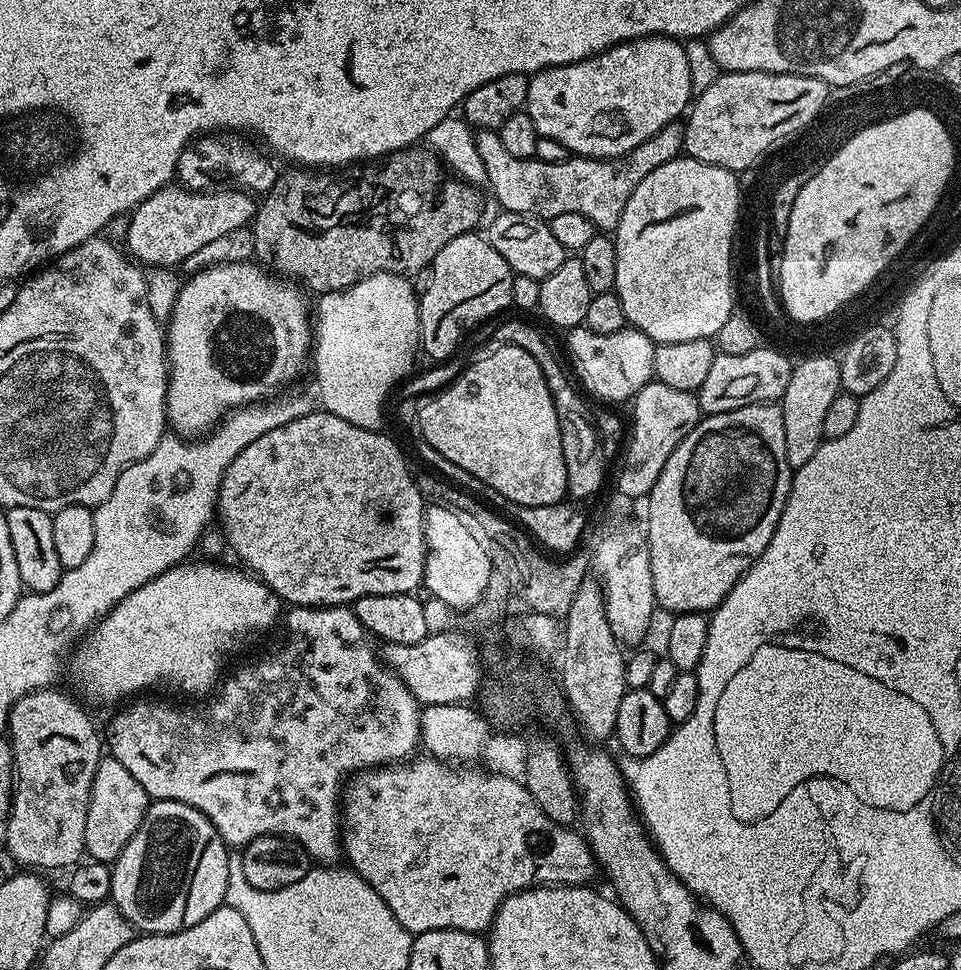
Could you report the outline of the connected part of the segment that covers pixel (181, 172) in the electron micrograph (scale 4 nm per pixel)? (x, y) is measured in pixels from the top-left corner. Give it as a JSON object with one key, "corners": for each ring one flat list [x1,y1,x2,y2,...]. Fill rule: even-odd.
{"corners":[[201,134,184,149,180,155,176,167,175,179,189,192,206,192,215,189,217,186,227,186,232,190,239,190,249,194,267,194,274,186,278,175,278,168,275,168,266,157,260,152,255,152,247,144,245,137,240,134]]}

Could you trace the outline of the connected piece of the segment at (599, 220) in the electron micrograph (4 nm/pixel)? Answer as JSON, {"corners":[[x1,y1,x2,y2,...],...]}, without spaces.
{"corners":[[679,123,667,124,654,138,646,138,642,146,634,146,621,156,609,160,595,160,589,156,569,155,565,160,544,161,537,158,519,160,514,154,506,154,506,146,502,146,499,131,480,130,475,133,478,155,482,157,482,166,486,166,486,184,492,187,492,196,501,205,505,212,539,216,542,220,550,221,554,214,582,214,582,218,590,218,590,222,597,230,614,230,622,218,622,210,626,210,626,202,630,202,630,194,653,170,658,170,666,162,676,159,681,155,684,147,684,130]]}

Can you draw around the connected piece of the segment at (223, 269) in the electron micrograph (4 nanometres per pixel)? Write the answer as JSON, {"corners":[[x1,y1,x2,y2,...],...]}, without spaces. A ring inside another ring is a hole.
{"corners":[[236,261,220,264,216,267,203,268,199,272,191,273,187,279,181,283,178,302,174,302,172,316,166,325,166,347,168,349,167,423,173,433,185,438,200,438,217,427,229,412,235,412,236,409,244,408,248,404,263,402,275,397,279,393,276,392,279,388,286,387,303,370,304,364,306,368,310,360,310,349,314,344,314,324,310,319,310,304,308,308,307,300,309,297,306,295,305,289,291,279,281,278,269,272,259,263]]}

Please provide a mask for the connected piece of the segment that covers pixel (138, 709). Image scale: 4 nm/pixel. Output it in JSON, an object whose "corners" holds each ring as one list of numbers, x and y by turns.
{"corners":[[292,606,283,613,283,628,284,645,281,648,266,653,261,660,252,660,249,664,234,669,232,673,229,671,223,677,219,687,215,689,214,695,207,701,209,704,193,716,187,716,186,713,179,712,174,705,163,704,160,700,136,698,125,703,121,707,125,708,112,720,110,754,118,762,122,762,122,766,126,766,126,770,130,770,134,778,138,778,142,790,146,790,148,797,152,800,177,800,198,810,216,827,225,844,233,849,243,849,245,844,254,842,254,838,259,836,284,836,304,847,313,861,324,866,332,866,339,861,336,859,341,859,342,856,342,785,353,774,363,772,365,768,378,768,407,761,421,747,422,705,404,685,402,678,398,678,398,674,391,672,388,665,380,659,377,645,372,645,373,637,364,624,358,622,356,613,351,607,298,608]]}

